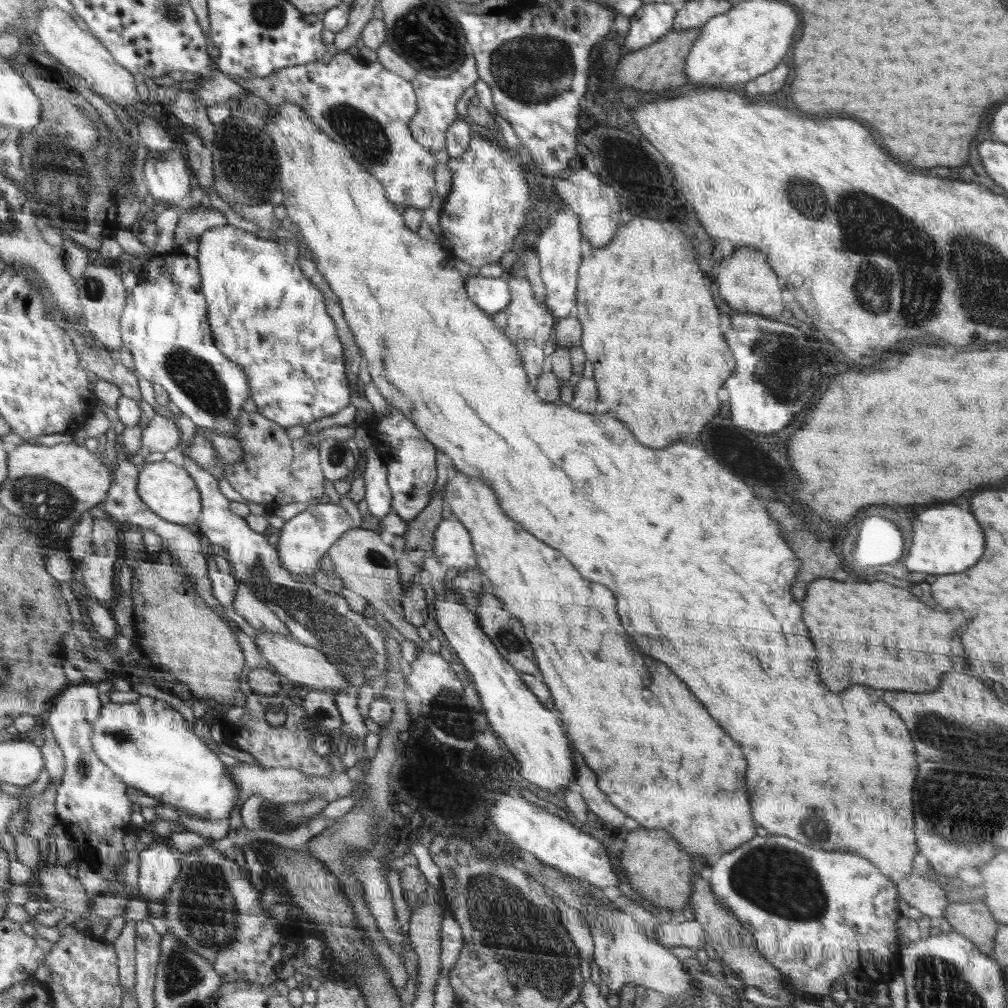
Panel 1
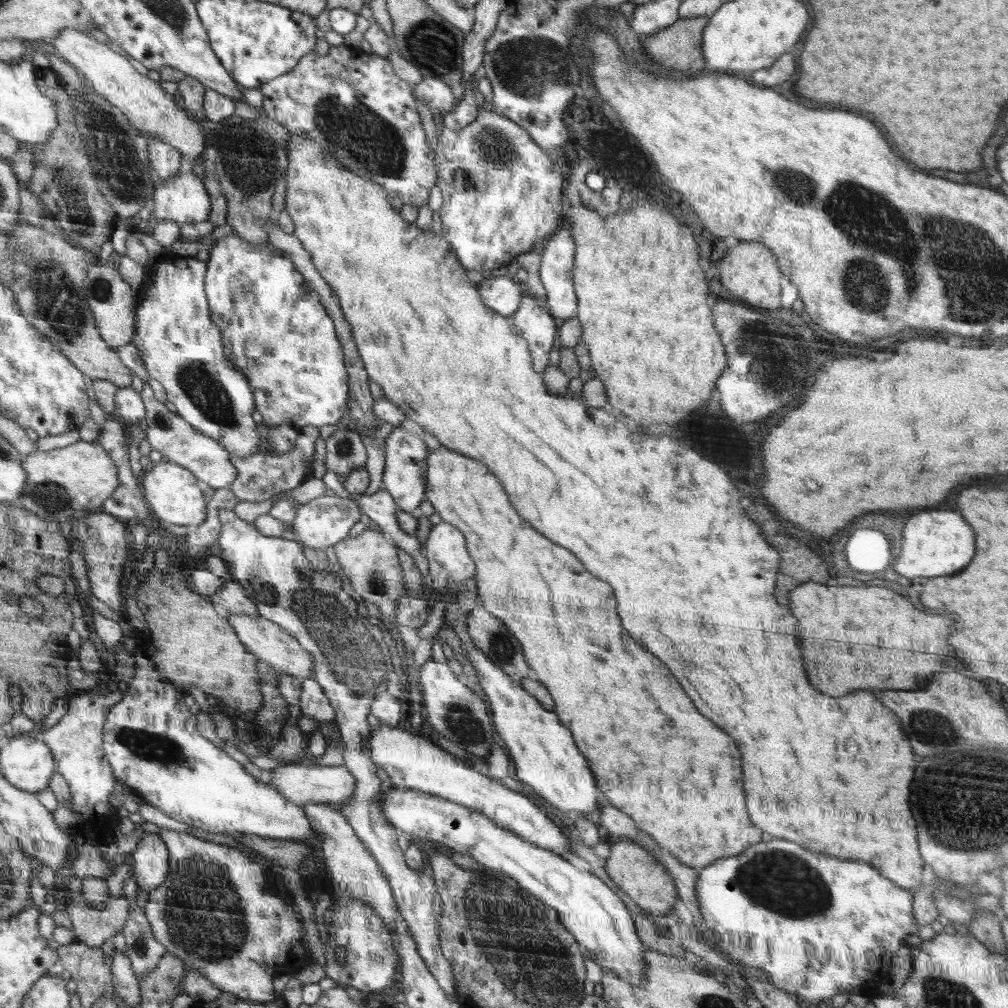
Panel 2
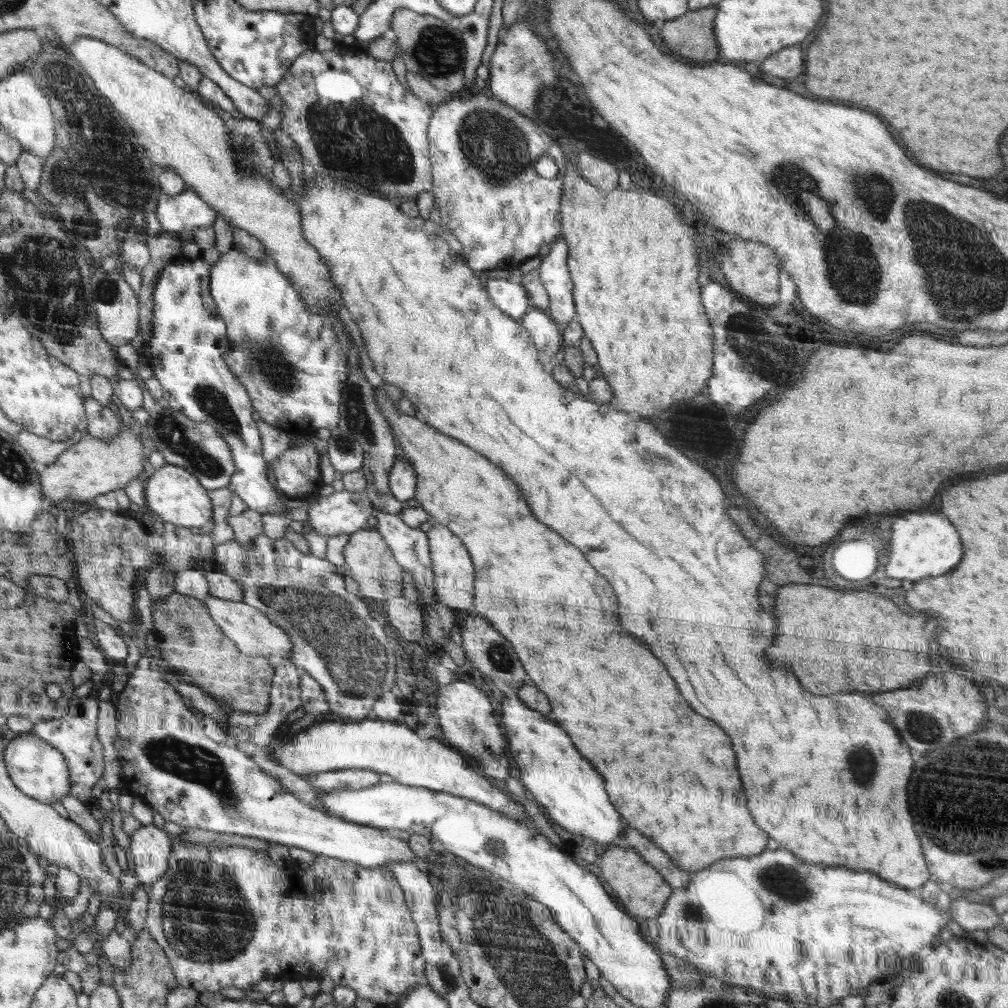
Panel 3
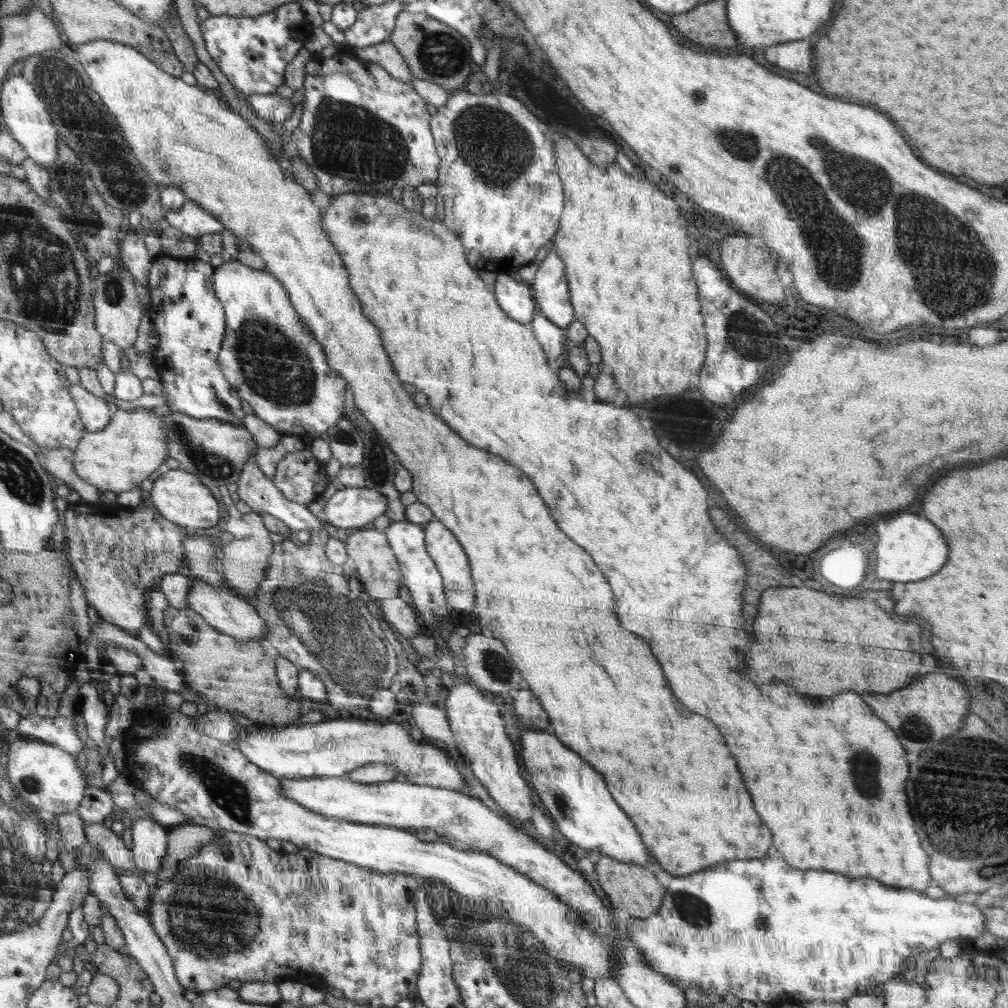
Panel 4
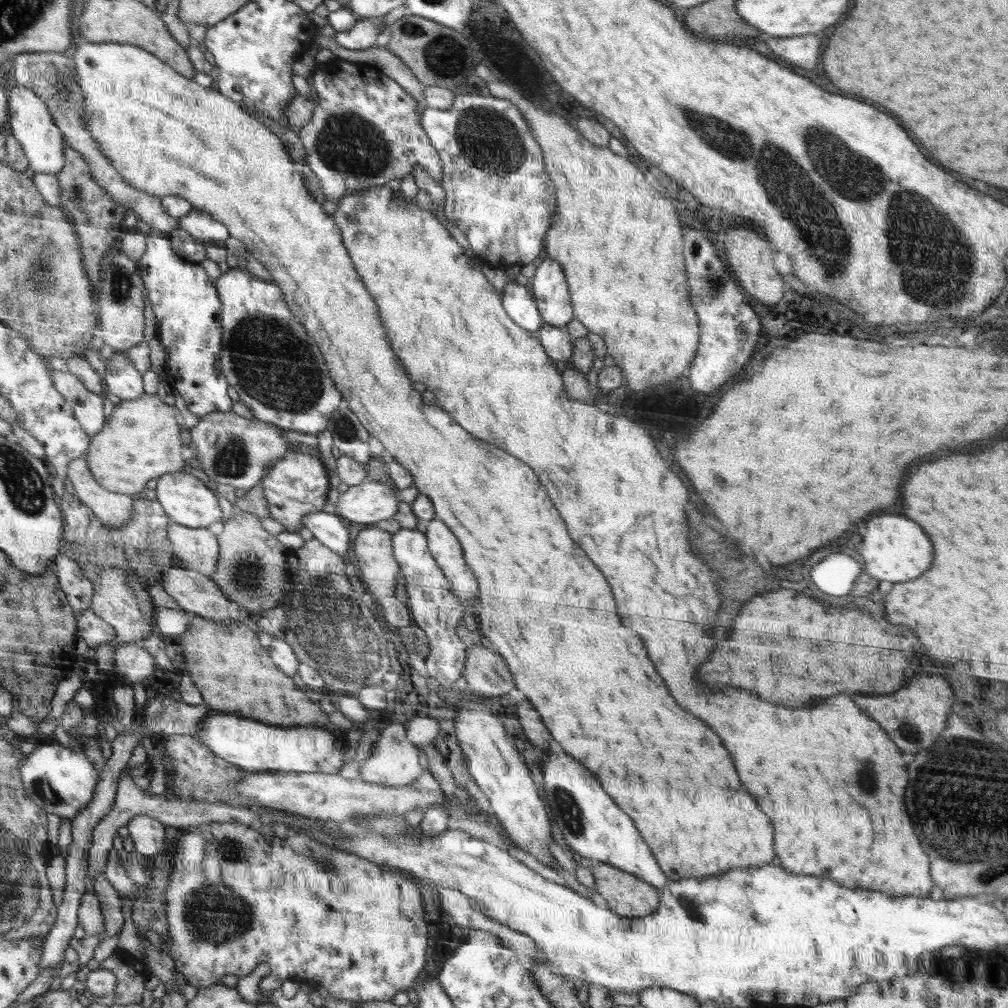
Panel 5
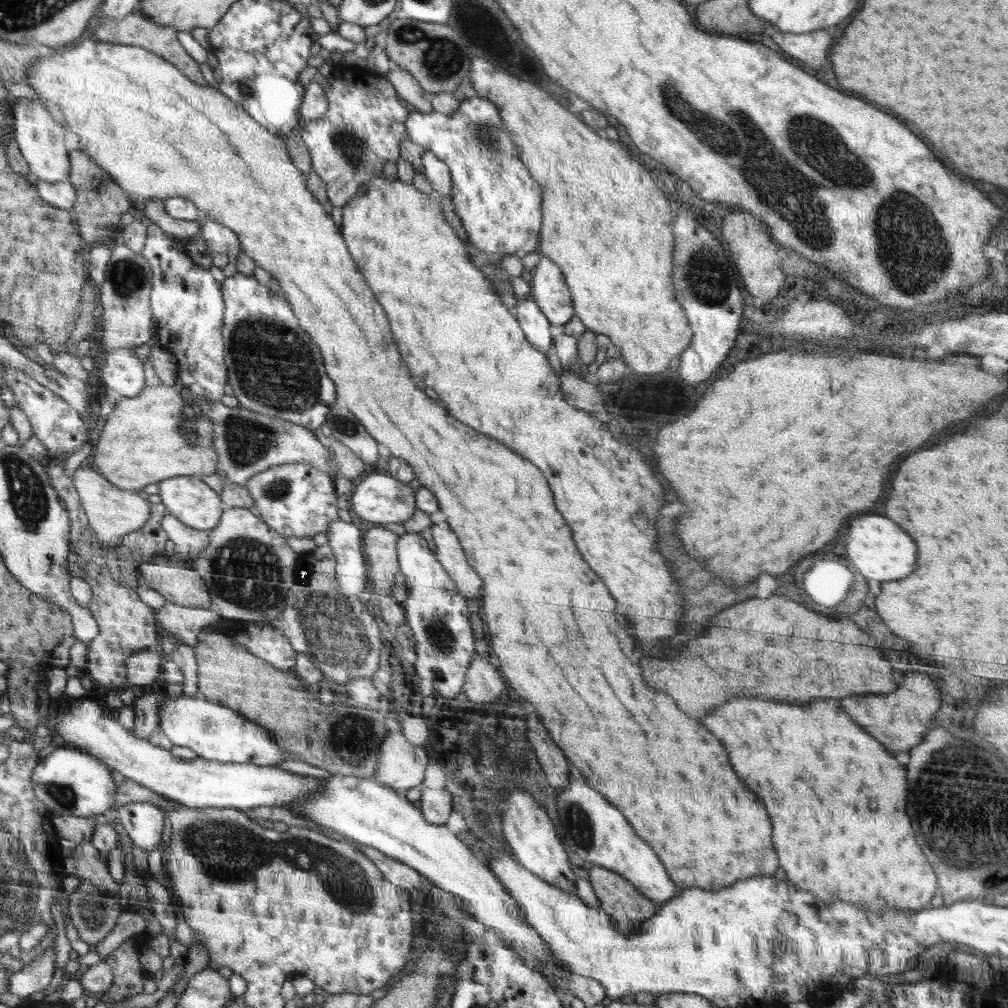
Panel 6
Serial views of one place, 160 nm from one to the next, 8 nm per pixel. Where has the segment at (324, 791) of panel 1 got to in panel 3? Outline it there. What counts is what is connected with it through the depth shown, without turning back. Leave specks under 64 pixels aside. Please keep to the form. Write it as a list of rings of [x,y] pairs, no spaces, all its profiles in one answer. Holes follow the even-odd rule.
[[[344,768],[341,771],[322,772],[321,775],[312,775],[304,778],[308,778],[308,781],[310,781],[312,786],[314,786],[318,791],[325,790],[325,792],[340,789],[362,789],[380,783],[380,774],[371,769],[360,768]]]

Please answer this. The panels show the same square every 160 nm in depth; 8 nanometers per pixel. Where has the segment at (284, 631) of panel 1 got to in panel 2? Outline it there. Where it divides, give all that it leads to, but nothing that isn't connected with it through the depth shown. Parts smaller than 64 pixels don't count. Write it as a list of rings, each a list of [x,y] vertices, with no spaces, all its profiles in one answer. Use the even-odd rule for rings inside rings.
[[[232,578],[224,580],[221,589],[208,596],[219,604],[220,609],[231,614],[245,614],[246,616],[259,616],[257,606],[246,596],[244,588]]]

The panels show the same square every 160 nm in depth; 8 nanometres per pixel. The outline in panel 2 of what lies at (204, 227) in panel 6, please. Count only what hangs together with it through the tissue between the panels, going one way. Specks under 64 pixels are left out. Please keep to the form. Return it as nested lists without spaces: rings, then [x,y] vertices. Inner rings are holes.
[[[184,167],[174,178],[156,179],[151,214],[155,222],[174,220],[179,226],[209,221],[212,198],[206,194],[202,180]]]

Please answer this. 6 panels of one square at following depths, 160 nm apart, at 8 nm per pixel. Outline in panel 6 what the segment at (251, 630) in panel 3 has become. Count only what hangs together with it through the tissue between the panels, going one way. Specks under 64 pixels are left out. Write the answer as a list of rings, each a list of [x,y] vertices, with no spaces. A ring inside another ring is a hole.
[[[155,557],[140,566],[142,581],[159,592],[167,602],[183,607],[209,608],[212,606],[212,597],[206,586],[205,579],[191,566],[185,568],[182,565],[170,564],[168,558]]]

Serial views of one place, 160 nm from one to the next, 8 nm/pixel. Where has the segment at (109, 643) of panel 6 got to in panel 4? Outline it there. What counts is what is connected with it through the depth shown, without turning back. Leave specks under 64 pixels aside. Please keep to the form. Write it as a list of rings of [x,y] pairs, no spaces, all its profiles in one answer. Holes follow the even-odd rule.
[[[147,500],[134,507],[132,516],[130,512],[124,514],[122,528],[119,517],[114,513],[110,515],[100,511],[98,514],[95,504],[78,505],[63,512],[62,523],[65,525],[65,537],[70,546],[68,555],[74,561],[75,576],[85,589],[86,602],[99,612],[104,622],[114,624],[136,637],[142,626],[146,626],[146,592],[157,588],[164,575],[176,573],[186,564],[183,538],[191,530],[166,520]]]

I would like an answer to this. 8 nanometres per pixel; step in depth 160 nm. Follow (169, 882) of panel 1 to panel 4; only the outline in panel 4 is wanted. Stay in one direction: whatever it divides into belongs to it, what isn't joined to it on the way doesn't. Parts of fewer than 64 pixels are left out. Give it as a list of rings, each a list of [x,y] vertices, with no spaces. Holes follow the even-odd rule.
[[[138,819],[130,823],[130,827],[133,838],[131,851],[136,872],[159,870],[162,856],[167,853],[166,842],[169,842],[166,830],[160,823],[150,819]]]

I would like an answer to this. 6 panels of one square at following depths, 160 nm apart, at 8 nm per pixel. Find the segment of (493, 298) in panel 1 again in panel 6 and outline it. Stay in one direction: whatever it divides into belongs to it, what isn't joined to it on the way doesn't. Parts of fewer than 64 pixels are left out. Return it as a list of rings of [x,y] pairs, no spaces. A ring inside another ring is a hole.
[[[534,297],[518,301],[516,305],[518,320],[525,329],[529,343],[542,352],[552,352],[553,338],[550,333],[551,322],[540,310]]]

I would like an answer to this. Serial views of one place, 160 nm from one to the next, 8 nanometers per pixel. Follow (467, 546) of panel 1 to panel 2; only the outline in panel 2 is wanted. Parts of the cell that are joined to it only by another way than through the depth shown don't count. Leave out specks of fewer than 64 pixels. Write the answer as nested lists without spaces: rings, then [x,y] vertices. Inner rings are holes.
[[[441,521],[433,525],[425,544],[424,555],[429,562],[428,582],[434,584],[434,591],[437,593],[446,589],[453,590],[455,595],[464,580],[474,576],[474,561],[469,555],[465,535],[453,524]]]

